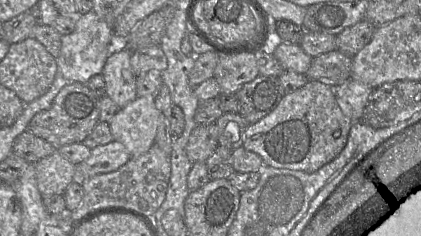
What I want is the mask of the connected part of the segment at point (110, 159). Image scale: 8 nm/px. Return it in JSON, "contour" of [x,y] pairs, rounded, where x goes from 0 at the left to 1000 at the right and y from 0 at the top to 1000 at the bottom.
{"contour":[[[276,597],[238,614],[216,636],[214,661],[181,699],[181,758],[202,758],[230,737],[283,716],[311,674],[299,623]]]}

